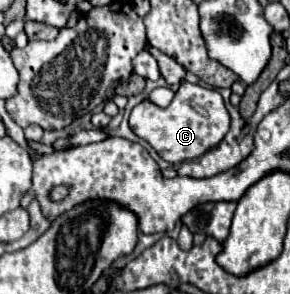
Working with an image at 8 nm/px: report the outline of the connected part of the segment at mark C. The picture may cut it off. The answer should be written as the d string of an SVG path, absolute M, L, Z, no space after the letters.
M181 82L181 88L167 108L153 104L149 98L137 104L131 112L129 126L137 136L147 140L163 160L181 164L205 154L209 148L223 140L229 130L229 114L221 94L215 88Z

